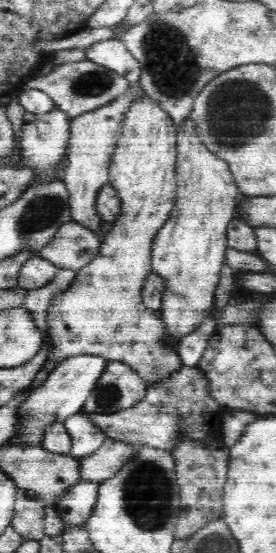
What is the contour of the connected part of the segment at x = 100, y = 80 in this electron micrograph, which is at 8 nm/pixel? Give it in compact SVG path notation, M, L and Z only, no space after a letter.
M88 59L77 63L57 65L51 71L49 75L43 77L33 75L23 83L20 91L38 89L45 92L53 100L55 106L71 119L80 114L97 110L101 105L107 104L109 101L115 100L117 96L121 96L123 92L127 92L127 88L131 88L133 85L117 72Z

